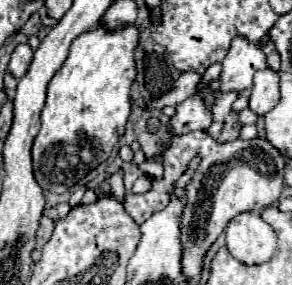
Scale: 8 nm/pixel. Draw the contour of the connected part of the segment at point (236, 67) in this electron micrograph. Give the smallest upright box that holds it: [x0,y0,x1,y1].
[220,36,266,92]

